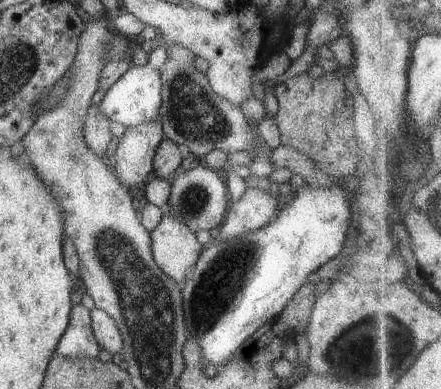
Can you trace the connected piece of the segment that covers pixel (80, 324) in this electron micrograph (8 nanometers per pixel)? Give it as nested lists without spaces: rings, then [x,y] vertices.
[[[80,303],[73,304],[54,354],[68,359],[98,359],[98,345],[91,329],[89,310]]]

